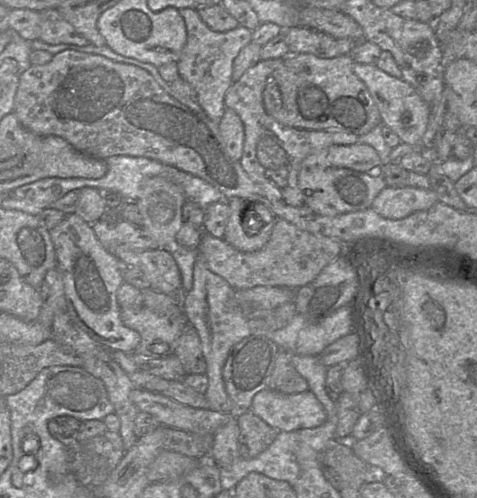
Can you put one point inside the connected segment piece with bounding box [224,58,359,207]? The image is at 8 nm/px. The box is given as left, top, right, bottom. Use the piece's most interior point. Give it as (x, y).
(272, 153)

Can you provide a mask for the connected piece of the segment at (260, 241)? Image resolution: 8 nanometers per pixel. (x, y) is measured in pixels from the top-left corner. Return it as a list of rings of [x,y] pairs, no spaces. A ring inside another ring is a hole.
[[[238,197],[227,199],[227,203],[230,215],[224,233],[225,241],[241,252],[260,250],[269,240],[277,218],[273,216],[271,221],[263,222],[250,207],[248,209],[247,202]],[[244,219],[251,223],[246,223]]]

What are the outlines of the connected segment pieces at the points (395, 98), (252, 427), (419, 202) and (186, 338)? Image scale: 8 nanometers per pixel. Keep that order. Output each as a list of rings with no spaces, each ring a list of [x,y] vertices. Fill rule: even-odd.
[[[354,62],[354,72],[368,88],[379,109],[382,123],[397,134],[401,142],[412,145],[421,144],[427,129],[431,106],[422,99],[418,92],[402,78],[387,74],[375,64]]]
[[[251,409],[238,413],[238,449],[243,459],[252,459],[263,452],[275,440],[279,433]]]
[[[389,187],[382,189],[371,209],[388,219],[402,219],[414,212],[429,209],[438,201],[432,188]]]
[[[186,322],[182,334],[176,341],[173,355],[181,361],[186,375],[206,374],[207,365],[203,356],[199,335],[188,322]]]

